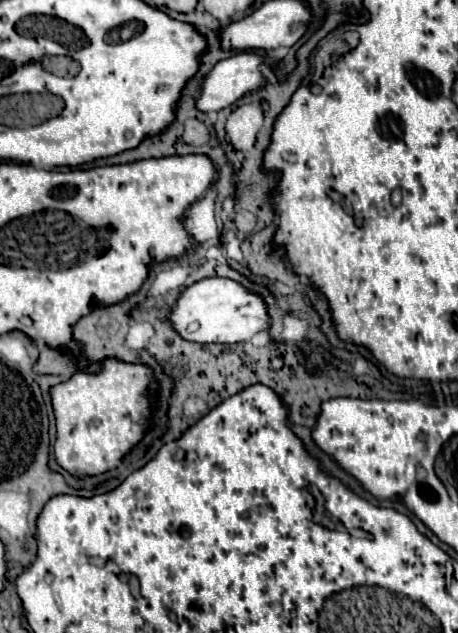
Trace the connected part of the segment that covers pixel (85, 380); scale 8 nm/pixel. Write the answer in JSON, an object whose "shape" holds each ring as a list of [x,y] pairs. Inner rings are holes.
{"shape":[[[105,360],[99,374],[75,374],[69,382],[57,384],[51,388],[53,410],[57,416],[57,442],[55,442],[55,456],[59,464],[75,476],[85,474],[99,474],[105,470],[115,468],[121,462],[121,456],[135,446],[143,430],[147,426],[147,418],[151,414],[151,396],[147,394],[147,384],[153,384],[151,370],[139,364],[125,364],[119,360]]]}

